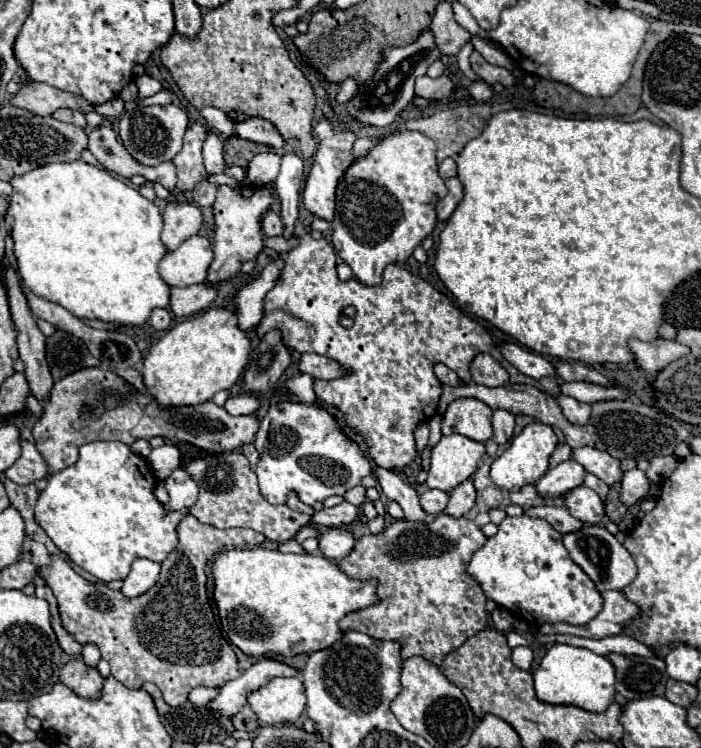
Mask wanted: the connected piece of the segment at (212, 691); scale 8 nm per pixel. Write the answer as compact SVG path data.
M197 687L189 693L188 700L192 703L192 705L201 707L213 700L218 693L218 688Z

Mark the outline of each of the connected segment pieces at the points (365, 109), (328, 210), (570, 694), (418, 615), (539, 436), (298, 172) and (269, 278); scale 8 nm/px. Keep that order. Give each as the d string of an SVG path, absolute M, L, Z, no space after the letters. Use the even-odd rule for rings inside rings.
M430 29L422 31L416 41L404 47L386 47L382 59L376 65L376 73L370 81L358 87L354 97L346 103L346 113L352 121L358 121L366 127L388 127L400 115L400 111L414 99L414 83L418 77L426 75L428 67L440 59L438 45L434 45L434 35Z
M322 119L316 127L314 127L314 135L320 139L318 143L318 151L316 151L316 157L314 157L314 163L312 163L312 169L310 169L310 175L306 179L306 185L304 185L304 193L302 193L302 201L304 201L304 207L320 217L320 219L326 219L326 221L332 221L334 217L334 191L336 191L336 185L340 181L340 177L344 175L344 169L354 161L354 155L352 155L352 143L354 143L354 135L348 133L348 131L340 131L336 133L332 123Z
M554 643L534 673L536 699L550 705L574 705L592 713L602 713L614 701L614 665L608 657L600 657L588 649Z
M446 513L436 515L432 521L392 521L382 533L378 535L362 535L356 539L354 549L344 559L336 561L338 569L348 577L358 581L376 579L376 595L378 603L366 609L358 609L348 613L340 621L342 631L360 631L380 641L396 641L402 645L400 657L422 657L434 665L440 665L448 653L458 649L466 639L482 631L488 623L486 615L486 595L482 593L480 585L466 573L466 567L472 555L486 543L484 533L466 517L450 517Z
M530 423L528 427L524 427L524 431L518 437L514 437L510 441L510 445L506 447L506 451L492 463L490 479L500 489L506 489L506 491L518 491L524 485L536 483L548 471L550 457L552 457L556 445L558 445L558 437L556 437L556 433L552 431L550 425Z
M286 153L282 157L280 165L280 175L274 181L274 193L280 199L280 217L282 223L286 225L282 237L292 237L294 235L294 223L298 219L298 199L300 199L300 183L304 175L304 161L294 155Z
M280 253L272 263L268 263L262 269L262 273L254 281L244 285L236 293L234 303L236 303L236 313L238 313L238 329L242 329L244 333L252 333L258 327L258 323L262 321L264 297L278 283L278 277L282 275L284 263L286 263L286 259Z

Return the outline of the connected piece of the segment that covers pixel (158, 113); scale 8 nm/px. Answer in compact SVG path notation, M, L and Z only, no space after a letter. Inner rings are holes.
M140 105L120 117L120 139L130 155L142 165L160 165L172 161L182 149L182 137L188 129L188 115L178 105Z

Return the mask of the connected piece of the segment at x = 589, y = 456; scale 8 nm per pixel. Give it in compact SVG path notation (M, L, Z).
M578 447L578 449L572 449L572 459L578 461L586 469L586 473L596 475L608 485L614 485L622 479L620 461L610 457L604 451L598 451L594 447Z

